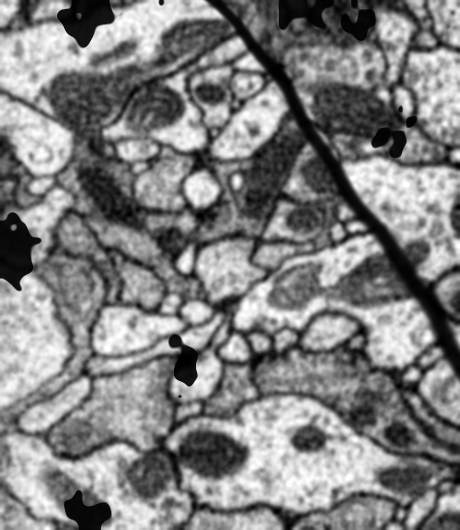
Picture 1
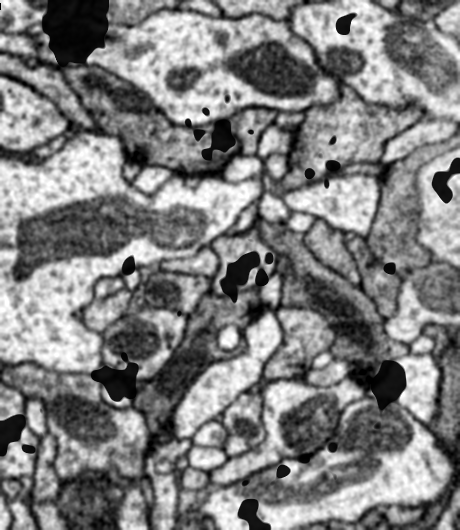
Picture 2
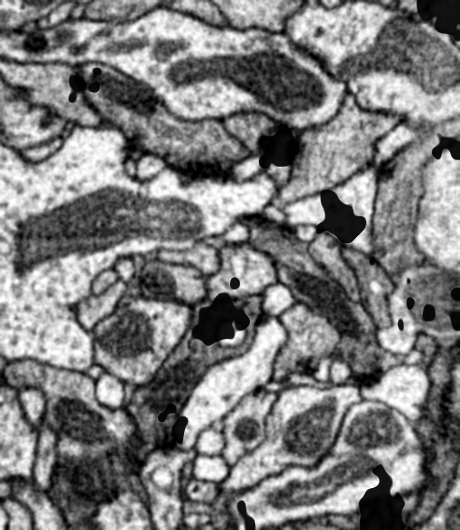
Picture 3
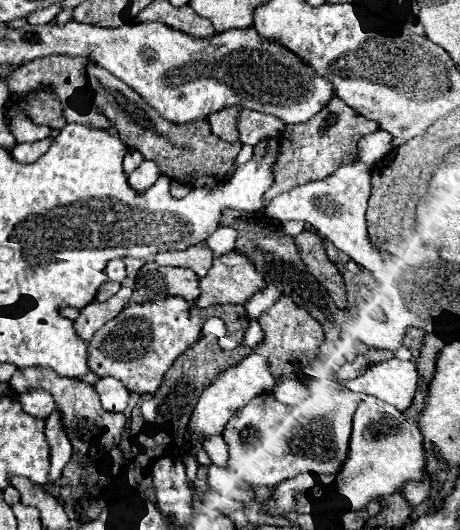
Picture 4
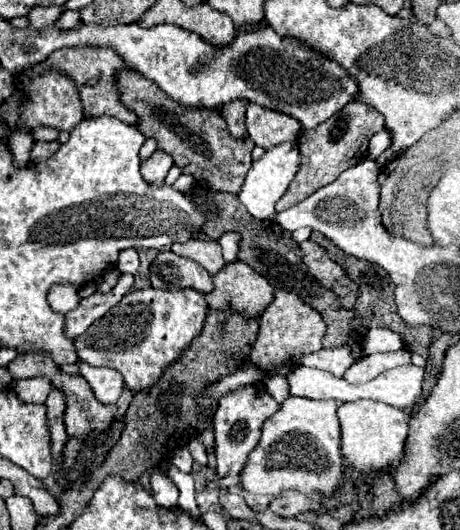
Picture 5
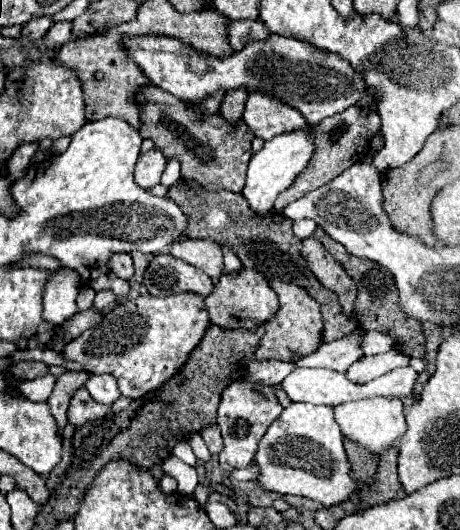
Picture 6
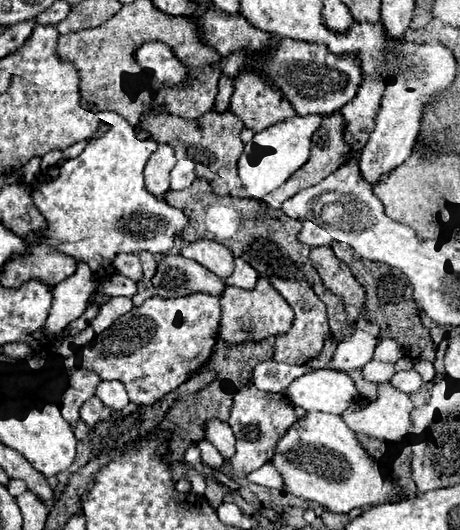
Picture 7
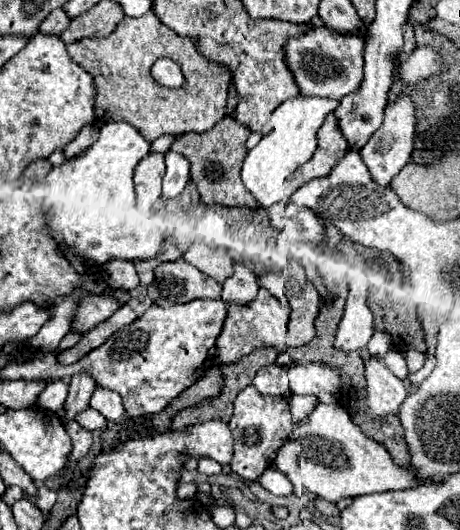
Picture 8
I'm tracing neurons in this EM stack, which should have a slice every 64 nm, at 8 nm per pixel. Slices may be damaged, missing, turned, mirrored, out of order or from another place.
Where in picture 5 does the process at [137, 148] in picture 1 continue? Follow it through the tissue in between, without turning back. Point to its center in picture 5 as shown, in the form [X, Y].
[337, 361]

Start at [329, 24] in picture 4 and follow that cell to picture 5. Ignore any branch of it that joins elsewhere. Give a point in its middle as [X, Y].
[416, 79]

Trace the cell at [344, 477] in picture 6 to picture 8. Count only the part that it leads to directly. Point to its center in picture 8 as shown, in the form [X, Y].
[328, 453]

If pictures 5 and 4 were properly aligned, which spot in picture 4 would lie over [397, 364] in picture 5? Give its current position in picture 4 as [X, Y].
[387, 359]

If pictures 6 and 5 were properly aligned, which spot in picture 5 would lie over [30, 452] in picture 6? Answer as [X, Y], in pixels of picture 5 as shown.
[30, 455]

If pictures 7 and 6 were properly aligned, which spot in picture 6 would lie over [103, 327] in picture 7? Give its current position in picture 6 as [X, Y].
[93, 323]

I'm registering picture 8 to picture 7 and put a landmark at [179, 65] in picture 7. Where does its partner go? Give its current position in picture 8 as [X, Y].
[189, 76]

